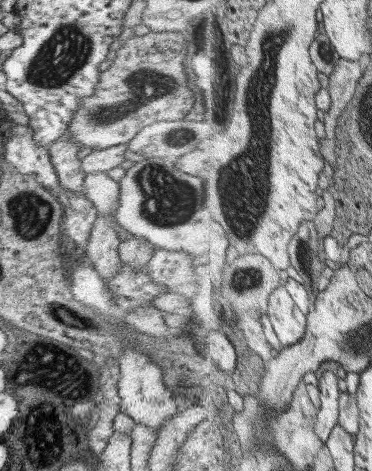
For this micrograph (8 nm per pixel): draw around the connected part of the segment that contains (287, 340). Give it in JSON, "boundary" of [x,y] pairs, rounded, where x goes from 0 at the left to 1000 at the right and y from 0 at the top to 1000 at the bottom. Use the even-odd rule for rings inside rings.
{"boundary":[[[750,607],[723,628],[718,656],[734,692],[766,735],[798,730],[815,722],[825,701],[825,667],[793,645],[763,607]]]}

